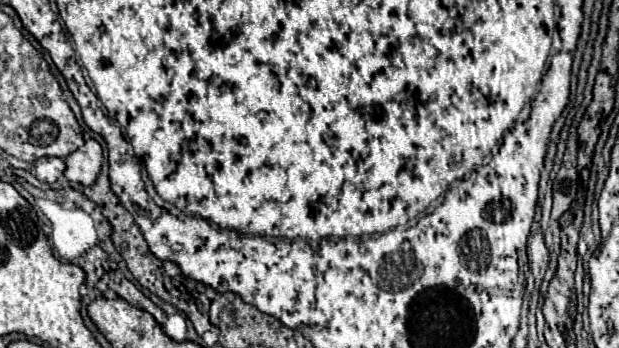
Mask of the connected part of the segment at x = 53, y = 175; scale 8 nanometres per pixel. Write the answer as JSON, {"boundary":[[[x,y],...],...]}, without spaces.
{"boundary":[[[38,158],[34,164],[32,164],[32,172],[38,180],[42,182],[48,182],[48,184],[54,184],[62,172],[64,172],[64,160],[62,158]]]}

